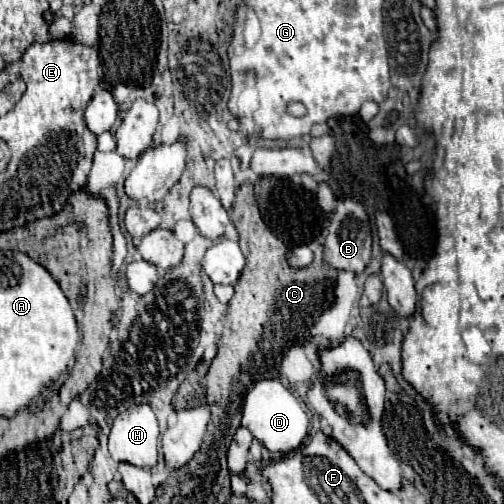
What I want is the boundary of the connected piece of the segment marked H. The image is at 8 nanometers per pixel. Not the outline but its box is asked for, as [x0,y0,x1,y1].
[108,404,158,468]

